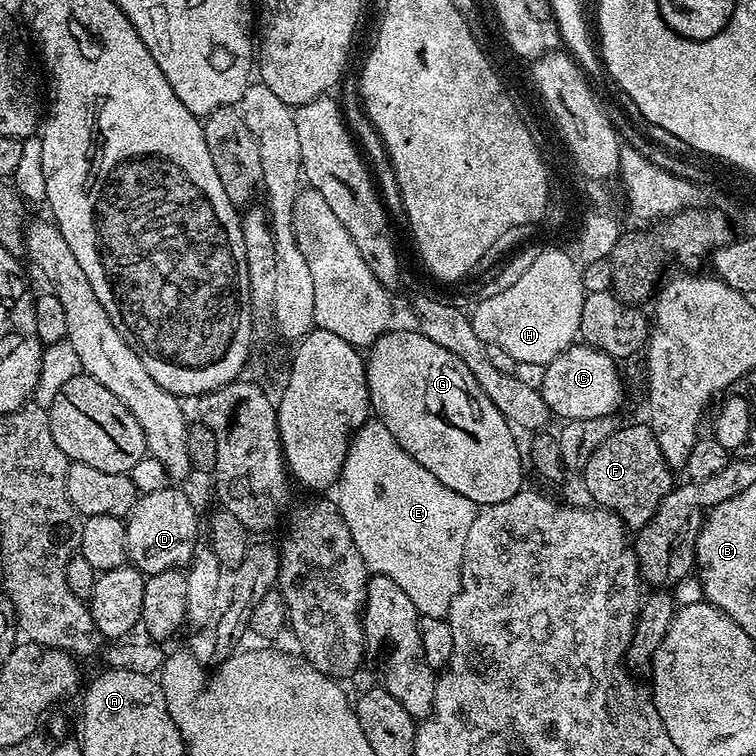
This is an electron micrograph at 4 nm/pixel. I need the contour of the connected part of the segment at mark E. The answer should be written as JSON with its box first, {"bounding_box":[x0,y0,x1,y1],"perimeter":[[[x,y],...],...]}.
{"bounding_box":[334,418,478,617],"perimeter":[[[372,418],[361,424],[352,433],[352,438],[348,442],[348,450],[344,453],[344,465],[340,471],[340,479],[334,485],[335,492],[334,503],[340,509],[342,518],[354,538],[356,548],[362,554],[362,558],[369,569],[375,575],[390,578],[398,586],[402,586],[402,590],[406,590],[406,594],[410,594],[410,602],[414,602],[416,611],[420,613],[421,617],[447,617],[452,605],[452,599],[456,597],[456,591],[460,589],[460,563],[462,562],[464,547],[466,546],[466,534],[470,534],[470,522],[474,522],[478,505],[470,502],[470,498],[462,498],[462,494],[454,494],[454,490],[450,490],[450,486],[442,486],[442,482],[438,482],[438,478],[434,478],[434,474],[430,474],[430,470],[418,466],[418,462],[414,462],[414,458],[410,458],[410,454],[406,454],[406,450],[402,450],[402,446],[398,446],[394,434],[390,434],[390,430],[386,430],[384,424]]]}

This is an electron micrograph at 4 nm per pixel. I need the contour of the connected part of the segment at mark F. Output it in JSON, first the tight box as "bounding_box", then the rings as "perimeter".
{"bounding_box":[582,423,674,530],"perimeter":[[[647,423],[632,424],[629,428],[617,427],[616,432],[610,434],[610,438],[606,438],[606,442],[602,442],[602,446],[594,450],[594,454],[590,454],[590,462],[586,462],[582,473],[584,488],[592,499],[589,501],[597,508],[605,508],[607,512],[615,514],[625,526],[632,530],[646,526],[646,522],[654,518],[662,498],[674,487],[672,476],[674,476],[673,469],[669,468],[662,458],[662,450],[658,450],[658,440],[654,438],[652,429]]]}

